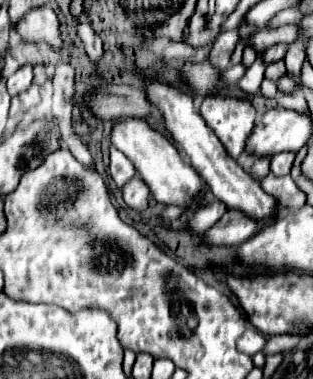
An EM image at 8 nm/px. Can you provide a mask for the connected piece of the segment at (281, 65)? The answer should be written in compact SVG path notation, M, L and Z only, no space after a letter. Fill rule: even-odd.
M283 59L271 63L271 65L265 69L265 77L271 79L271 81L275 81L275 83L277 83L281 77L285 77L285 75L287 75L287 71L285 71L285 61L283 61Z

